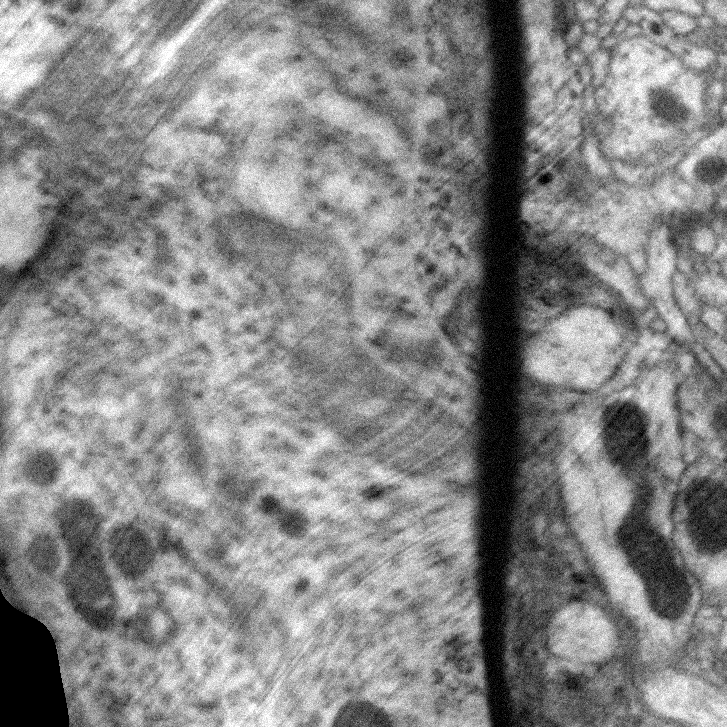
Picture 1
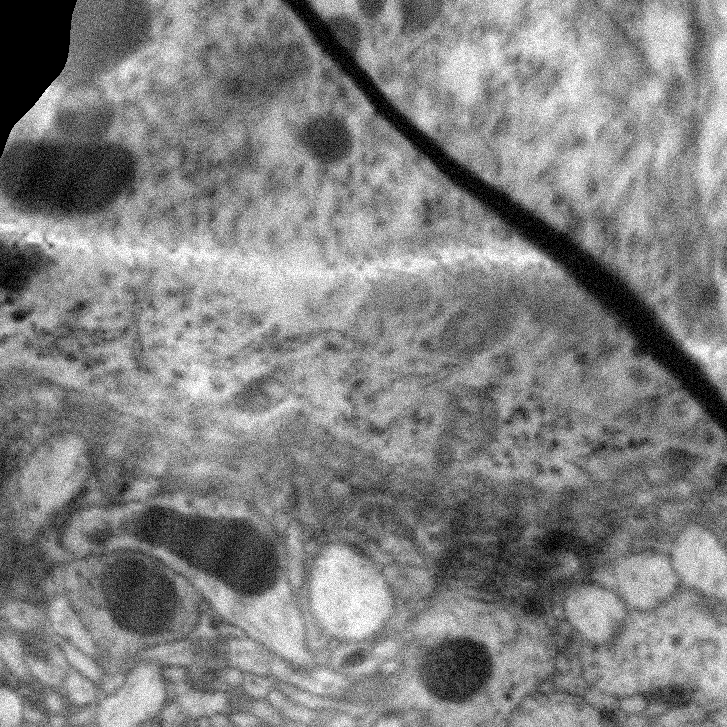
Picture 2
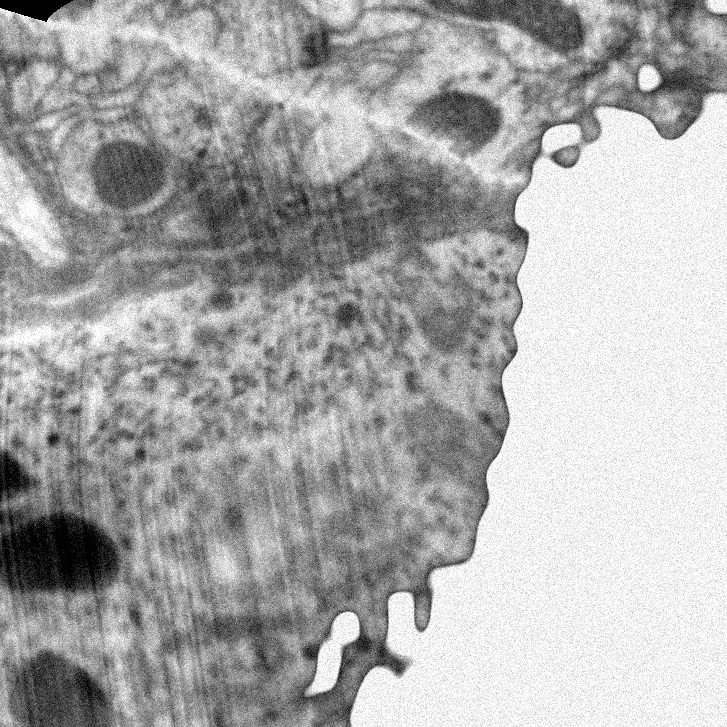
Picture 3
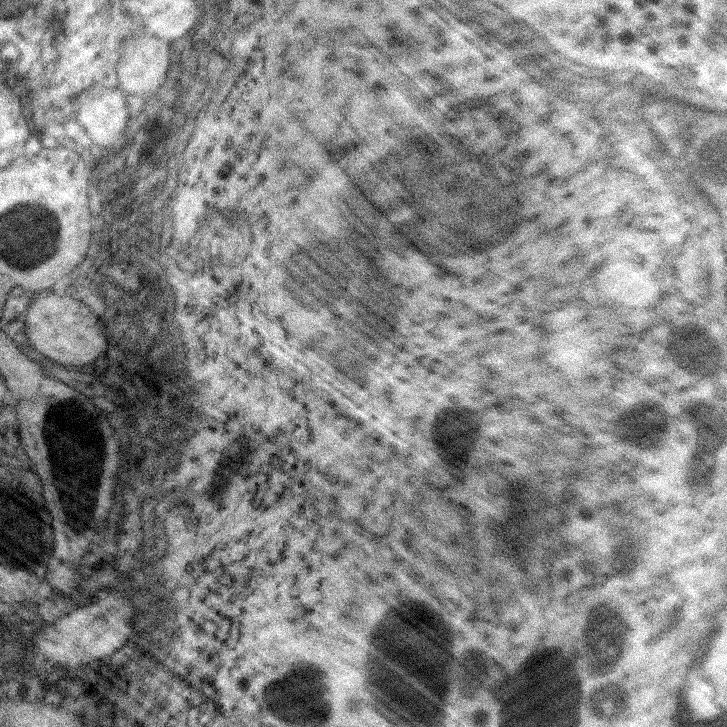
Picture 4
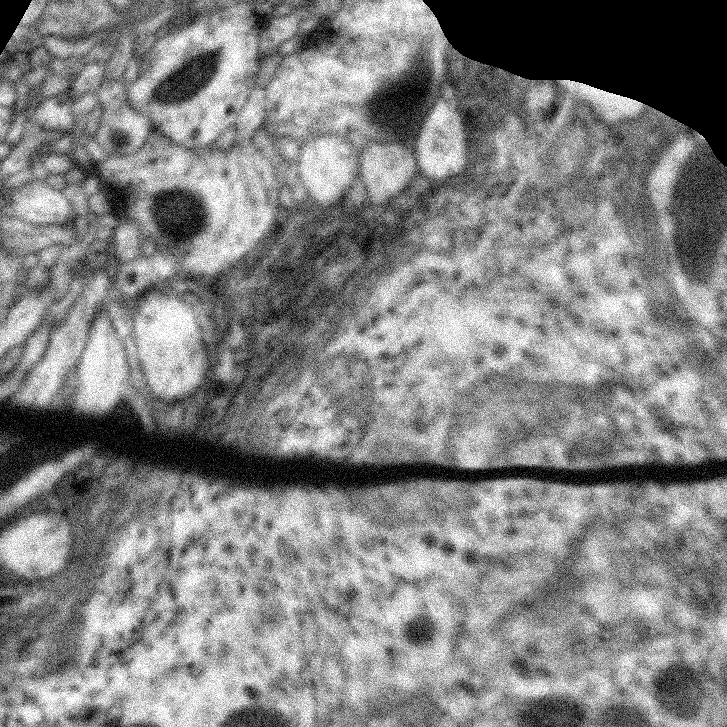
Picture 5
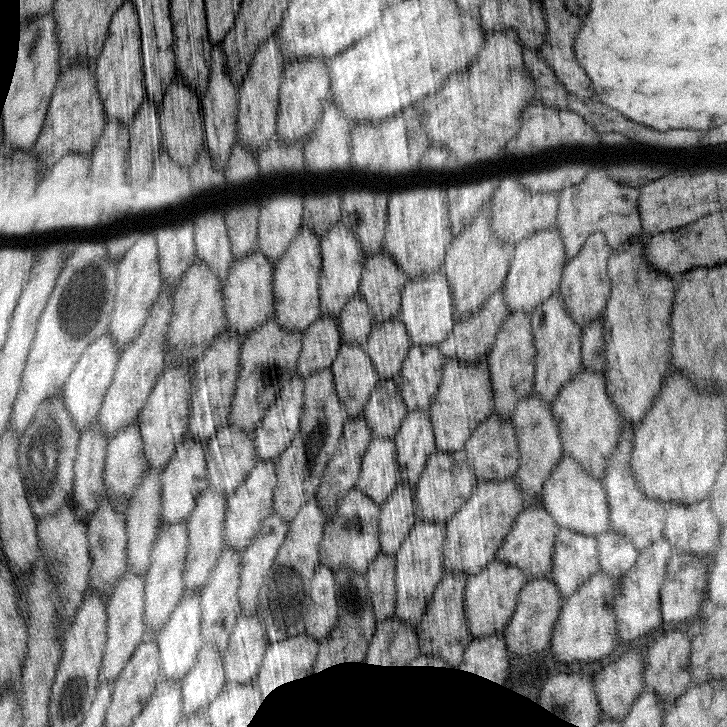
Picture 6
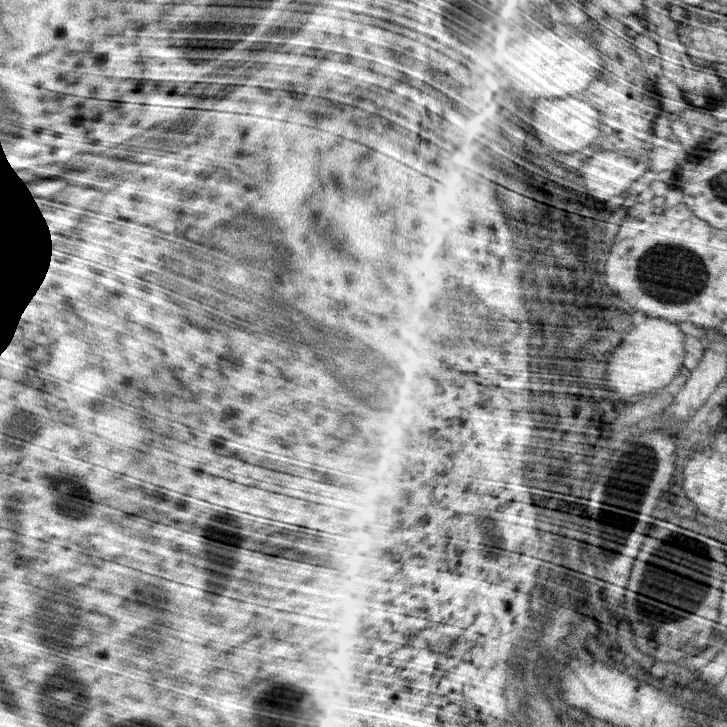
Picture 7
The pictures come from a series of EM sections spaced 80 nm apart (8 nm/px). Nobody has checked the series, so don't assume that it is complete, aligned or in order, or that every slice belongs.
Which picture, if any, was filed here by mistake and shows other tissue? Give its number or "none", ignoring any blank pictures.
6

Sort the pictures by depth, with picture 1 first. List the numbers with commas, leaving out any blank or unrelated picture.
1, 5, 2, 4, 7, 3

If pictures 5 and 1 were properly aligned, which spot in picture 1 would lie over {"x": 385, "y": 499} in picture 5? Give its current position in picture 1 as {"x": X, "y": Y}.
{"x": 399, "y": 439}

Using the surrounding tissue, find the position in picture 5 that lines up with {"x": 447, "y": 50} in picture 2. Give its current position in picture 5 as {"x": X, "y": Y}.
{"x": 670, "y": 624}

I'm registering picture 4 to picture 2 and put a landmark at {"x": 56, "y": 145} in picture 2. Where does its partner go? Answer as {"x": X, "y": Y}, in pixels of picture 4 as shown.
{"x": 449, "y": 690}

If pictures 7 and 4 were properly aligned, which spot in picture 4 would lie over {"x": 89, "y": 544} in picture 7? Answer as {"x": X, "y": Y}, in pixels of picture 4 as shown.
{"x": 617, "y": 465}

